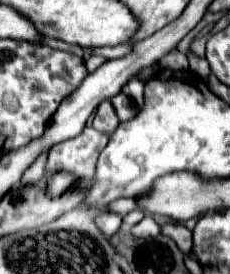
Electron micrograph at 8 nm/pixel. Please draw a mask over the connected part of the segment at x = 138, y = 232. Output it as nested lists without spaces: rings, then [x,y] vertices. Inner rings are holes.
[[[145,215],[143,217],[143,221],[141,223],[137,223],[133,229],[131,229],[131,233],[135,235],[135,237],[157,237],[159,233],[161,233],[161,227],[155,223],[155,219],[151,217],[151,215]]]

